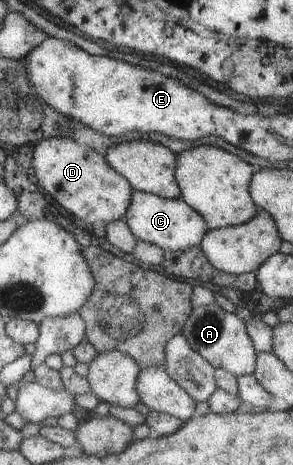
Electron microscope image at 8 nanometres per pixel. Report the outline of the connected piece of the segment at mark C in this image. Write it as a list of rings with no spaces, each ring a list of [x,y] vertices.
[[[134,191],[129,199],[129,207],[124,215],[129,231],[138,241],[153,243],[164,251],[187,251],[189,247],[200,247],[201,239],[207,231],[203,217],[195,213],[181,198],[163,198],[153,193]]]

